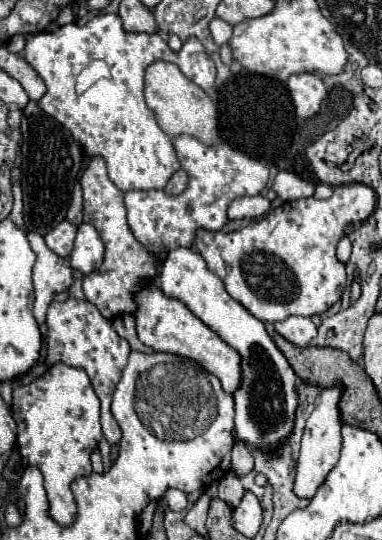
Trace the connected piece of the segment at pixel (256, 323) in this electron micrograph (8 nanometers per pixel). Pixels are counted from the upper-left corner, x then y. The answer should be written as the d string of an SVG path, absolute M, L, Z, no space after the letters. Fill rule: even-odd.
M179 247L169 251L159 275L159 285L167 297L183 301L209 329L213 329L241 355L241 385L233 393L235 437L267 455L275 453L293 431L299 393L295 389L297 375L287 363L285 355L277 349L263 321L253 317L241 303L231 299L223 287L223 281L207 269L203 257L195 249Z

